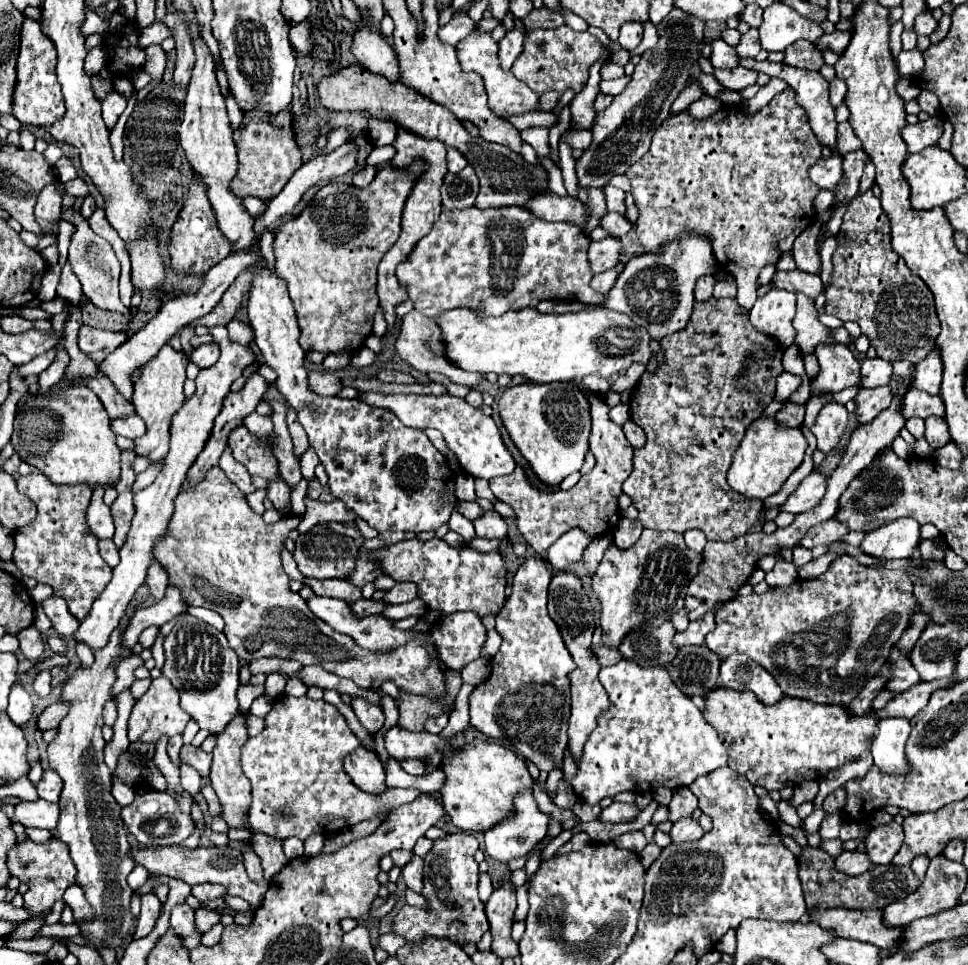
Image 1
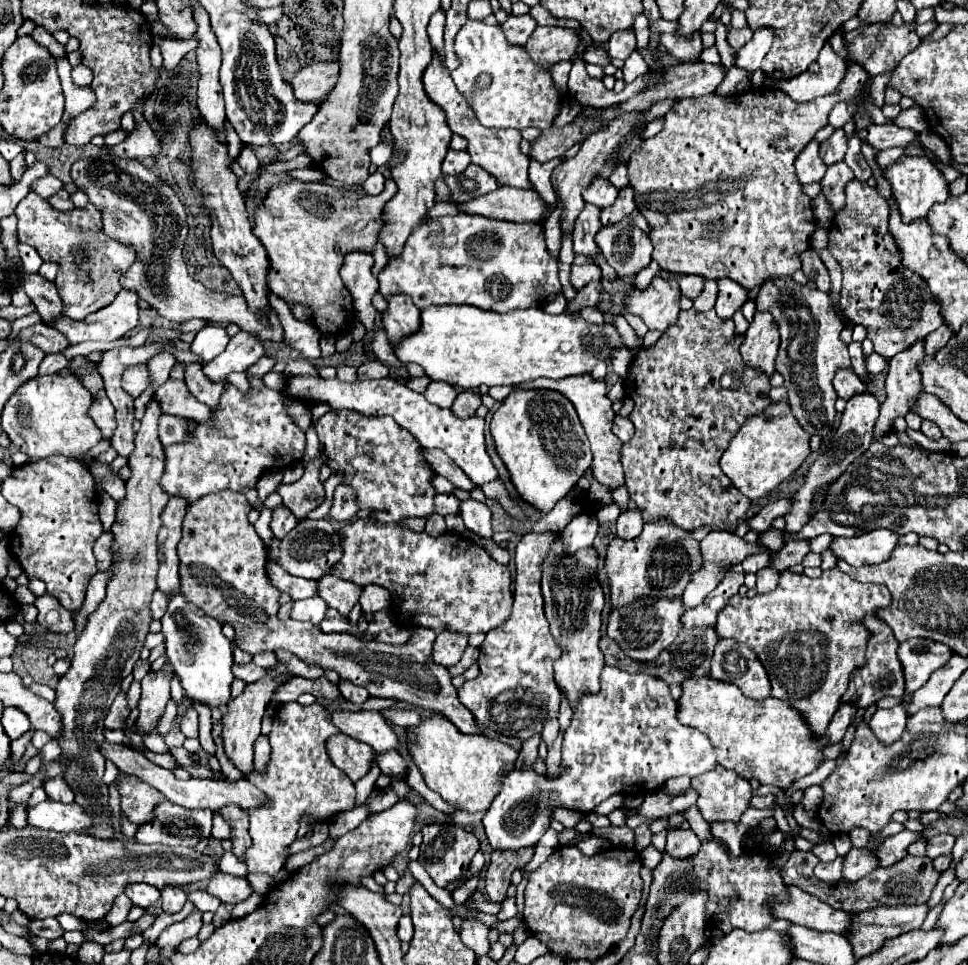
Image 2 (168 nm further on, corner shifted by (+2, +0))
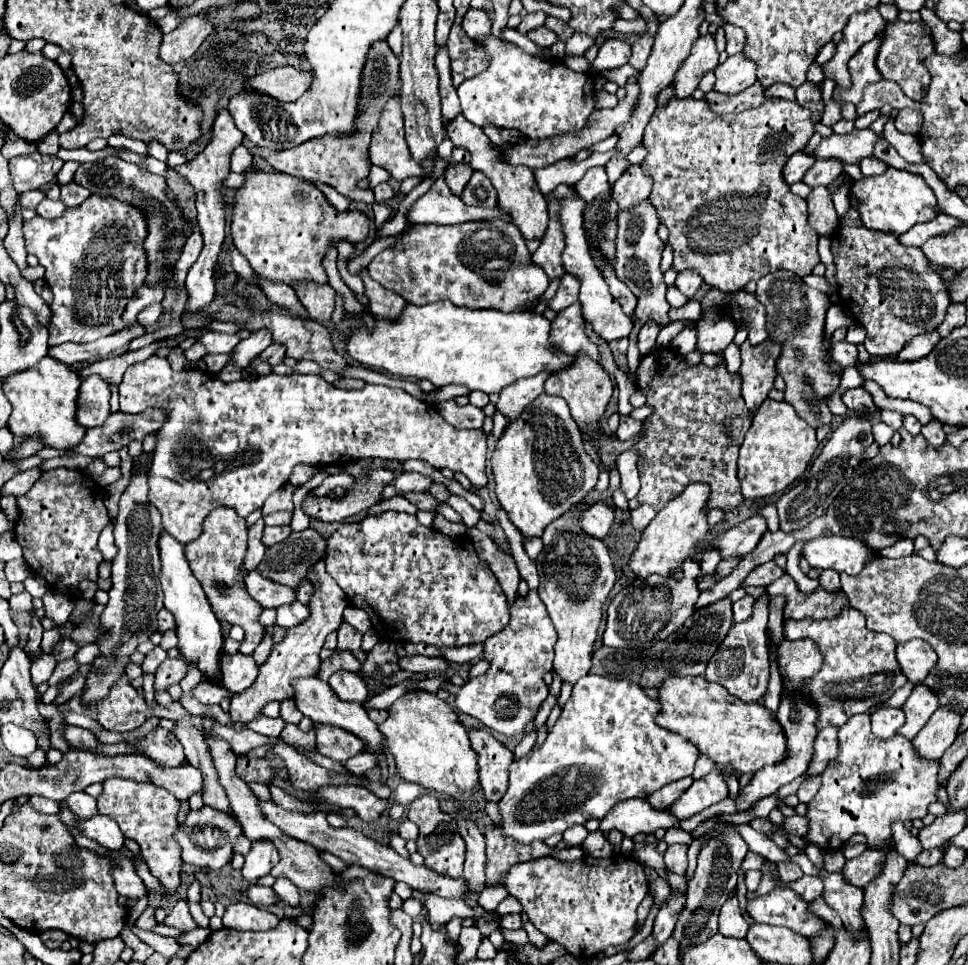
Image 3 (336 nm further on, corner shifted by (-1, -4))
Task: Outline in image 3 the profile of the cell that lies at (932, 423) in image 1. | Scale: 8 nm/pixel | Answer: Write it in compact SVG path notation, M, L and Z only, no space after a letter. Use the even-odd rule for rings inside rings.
M931 420L929 424L925 424L925 426L921 428L921 434L923 434L925 440L927 440L929 444L933 444L933 446L941 446L941 444L947 440L947 436L945 436L945 432L943 432L943 424L937 422L937 420Z

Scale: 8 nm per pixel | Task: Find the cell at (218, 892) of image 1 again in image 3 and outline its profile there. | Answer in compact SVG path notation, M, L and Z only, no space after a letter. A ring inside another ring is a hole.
M253 886L247 890L247 896L251 898L251 902L255 906L273 906L277 904L277 894L273 888L265 888L265 886Z

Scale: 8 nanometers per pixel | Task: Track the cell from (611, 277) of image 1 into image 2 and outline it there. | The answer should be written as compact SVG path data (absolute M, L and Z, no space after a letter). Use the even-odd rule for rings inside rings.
M590 282L568 304L568 312L574 314L574 312L578 312L584 306L596 306L600 302L600 298L602 298L602 284L600 282Z

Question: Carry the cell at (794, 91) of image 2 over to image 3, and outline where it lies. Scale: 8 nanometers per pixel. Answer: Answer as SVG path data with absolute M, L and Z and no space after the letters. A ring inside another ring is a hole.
M805 82L805 84L801 84L801 88L797 88L797 102L799 104L805 100L819 100L819 98L821 98L821 92L811 82Z

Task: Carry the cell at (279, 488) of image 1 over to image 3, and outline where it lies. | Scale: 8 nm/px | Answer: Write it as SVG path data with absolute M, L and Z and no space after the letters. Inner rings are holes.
M265 526L263 530L263 544L269 548L277 542L283 542L287 536L291 535L291 528L289 526Z

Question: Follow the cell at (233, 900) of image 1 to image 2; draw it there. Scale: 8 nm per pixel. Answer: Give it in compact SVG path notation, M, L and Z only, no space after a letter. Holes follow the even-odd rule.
M195 890L187 893L187 900L193 902L195 906L204 912L215 912L221 905L221 901L206 892L206 890Z

